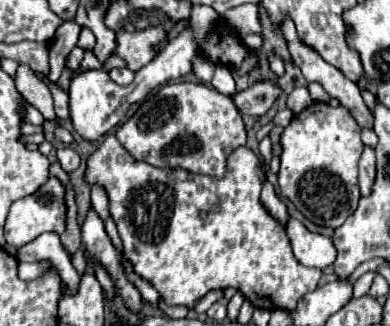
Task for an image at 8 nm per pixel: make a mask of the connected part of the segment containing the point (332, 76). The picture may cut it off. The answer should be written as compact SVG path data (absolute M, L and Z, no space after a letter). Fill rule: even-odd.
M284 21L284 25L282 25L280 29L282 29L282 35L284 35L286 43L288 43L290 55L292 55L292 59L294 59L294 63L300 67L302 75L306 77L306 81L308 81L308 83L320 83L320 85L326 89L326 93L328 93L330 97L336 97L336 99L350 111L350 115L356 119L356 123L358 123L360 127L372 129L372 127L374 127L374 115L372 115L372 111L366 107L366 103L364 103L364 99L362 99L362 95L360 95L358 85L352 83L350 79L346 79L338 69L334 69L334 65L330 65L330 63L326 63L322 57L318 57L318 53L314 53L308 45L302 45L302 41L298 41L298 35L296 35L296 29L294 29L292 21Z

